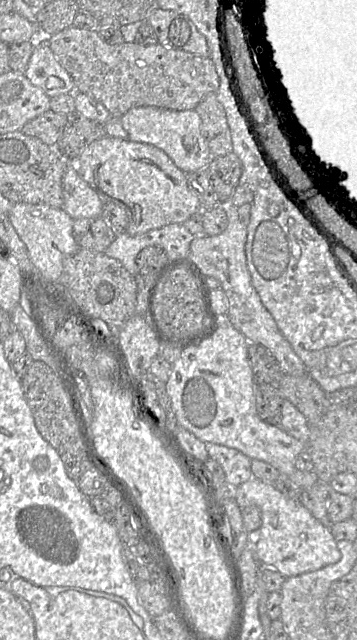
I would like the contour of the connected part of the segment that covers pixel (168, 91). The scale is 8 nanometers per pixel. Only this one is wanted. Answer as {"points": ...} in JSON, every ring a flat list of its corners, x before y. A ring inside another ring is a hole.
{"points":[[74,26,40,38,45,38,56,59,71,76,75,92,102,103,113,117,121,117,137,107,195,110,207,95,216,94,219,86,219,78,209,58,169,49,158,43,110,45,101,38,98,30]]}

